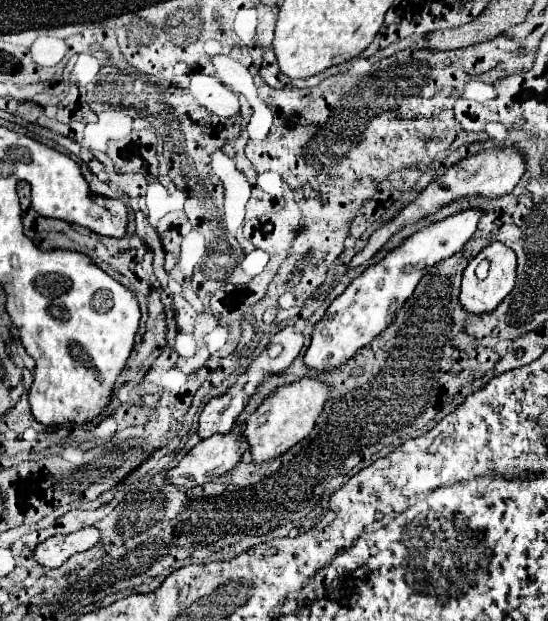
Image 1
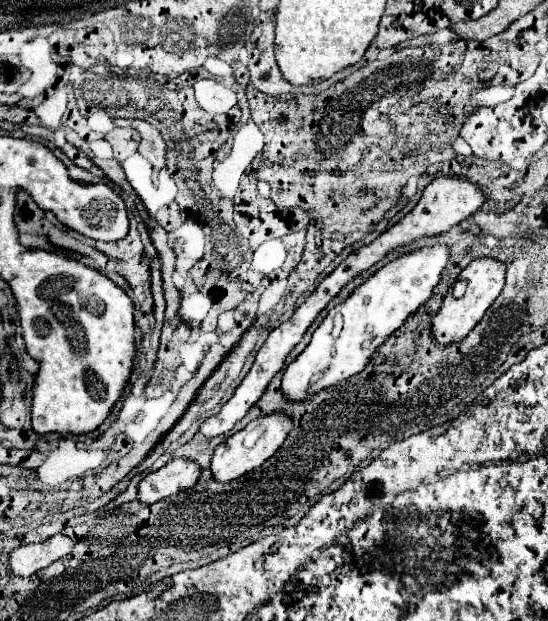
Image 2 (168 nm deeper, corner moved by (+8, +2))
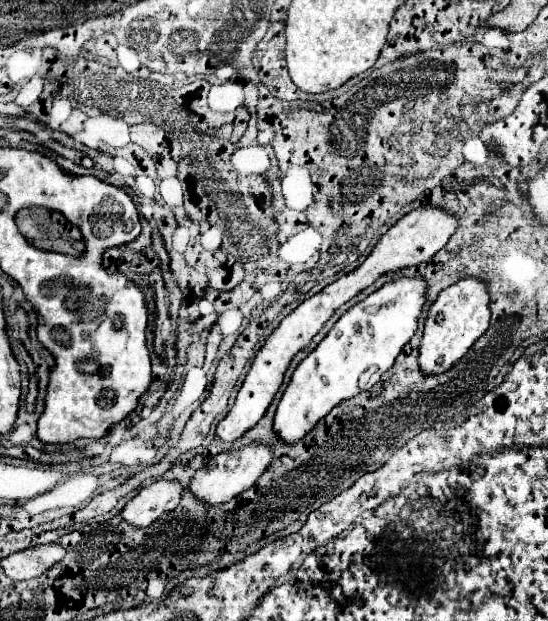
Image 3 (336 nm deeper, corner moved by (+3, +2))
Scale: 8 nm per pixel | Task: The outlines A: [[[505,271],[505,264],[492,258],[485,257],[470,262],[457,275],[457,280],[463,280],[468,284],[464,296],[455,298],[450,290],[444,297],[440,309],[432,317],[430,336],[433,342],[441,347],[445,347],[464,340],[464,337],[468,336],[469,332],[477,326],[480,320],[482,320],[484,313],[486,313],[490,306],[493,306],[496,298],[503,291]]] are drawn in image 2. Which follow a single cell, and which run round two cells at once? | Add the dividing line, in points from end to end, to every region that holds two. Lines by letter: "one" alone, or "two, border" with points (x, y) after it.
A: one

